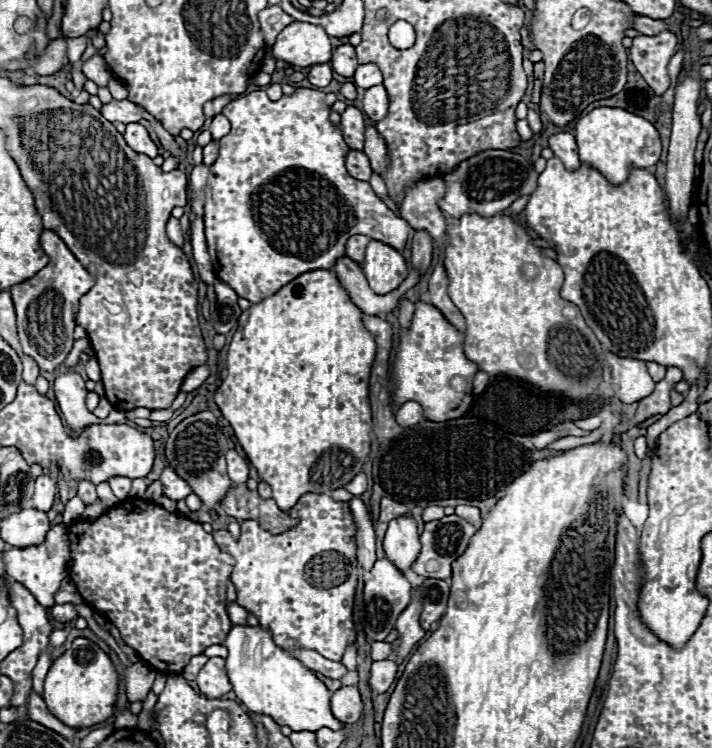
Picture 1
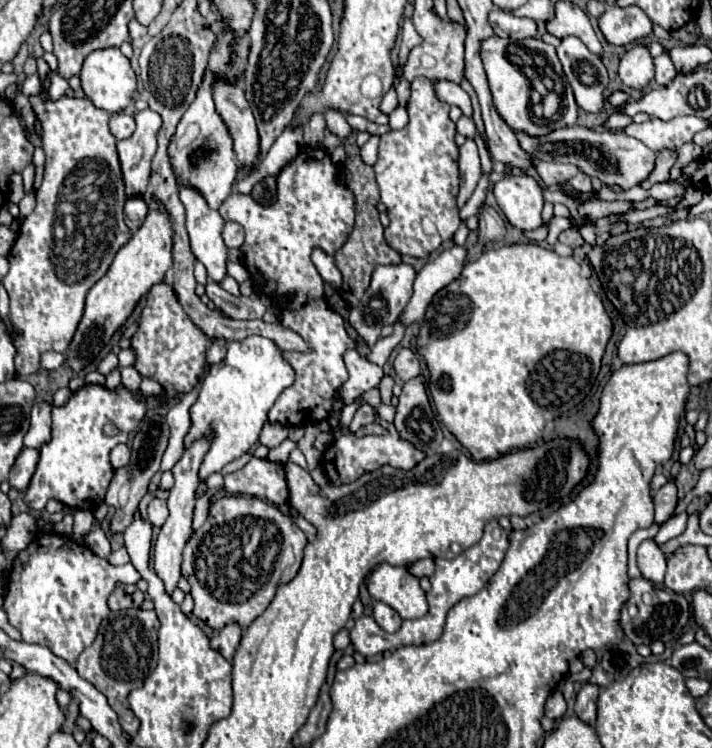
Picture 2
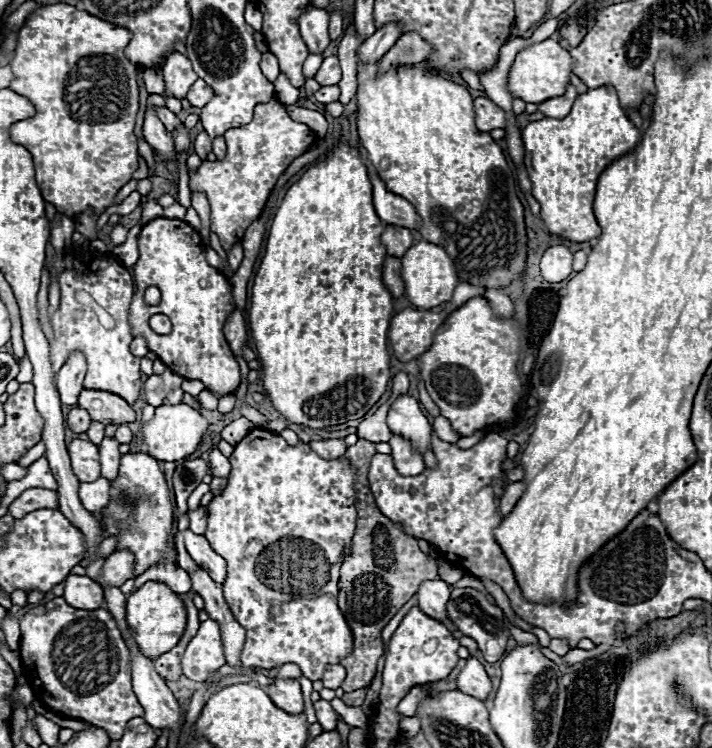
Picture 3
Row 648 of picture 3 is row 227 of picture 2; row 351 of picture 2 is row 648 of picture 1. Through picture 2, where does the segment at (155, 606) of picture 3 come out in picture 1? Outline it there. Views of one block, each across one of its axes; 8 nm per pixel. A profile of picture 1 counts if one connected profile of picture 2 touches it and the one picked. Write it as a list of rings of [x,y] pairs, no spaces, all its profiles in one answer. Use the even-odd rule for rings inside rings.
[[[76,638],[72,646],[52,662],[44,682],[44,700],[50,712],[74,728],[88,728],[114,716],[118,700],[118,672],[110,656],[92,640]]]

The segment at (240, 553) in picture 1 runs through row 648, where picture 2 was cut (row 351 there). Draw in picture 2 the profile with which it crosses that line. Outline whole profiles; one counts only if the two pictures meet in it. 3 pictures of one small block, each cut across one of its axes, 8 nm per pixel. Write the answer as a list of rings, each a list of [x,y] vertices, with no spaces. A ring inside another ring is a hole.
[[[302,148],[300,154],[282,168],[278,176],[278,194],[270,204],[258,204],[252,196],[232,194],[222,206],[220,216],[234,220],[244,228],[246,242],[240,248],[246,258],[250,278],[260,292],[284,302],[282,324],[298,332],[310,346],[310,352],[286,352],[284,356],[294,366],[295,381],[280,394],[268,414],[270,422],[284,426],[306,426],[328,418],[336,400],[338,388],[348,380],[342,354],[354,348],[348,338],[344,320],[324,300],[324,280],[318,276],[310,260],[310,252],[320,246],[334,254],[352,232],[354,226],[354,196],[338,178],[338,166],[320,148]]]

